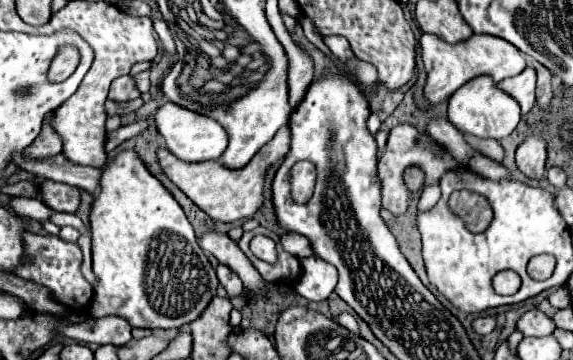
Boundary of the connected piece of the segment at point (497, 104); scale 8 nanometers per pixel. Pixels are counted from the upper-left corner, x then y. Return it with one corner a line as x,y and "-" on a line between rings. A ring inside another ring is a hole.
477,76
473,80
469,80
467,84
463,84
449,98
447,118
459,132
473,134
477,138
501,140
515,130
515,126
519,124
519,118
521,118
521,110
519,110
517,100
513,100
513,96
507,96
505,92
501,92
491,76

